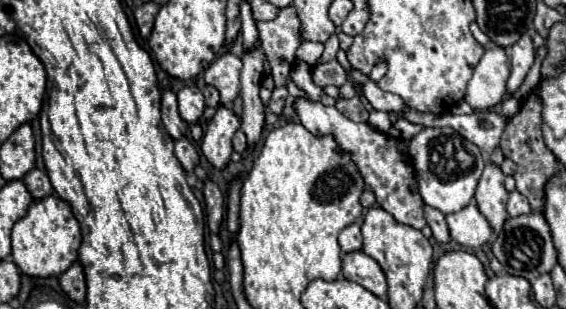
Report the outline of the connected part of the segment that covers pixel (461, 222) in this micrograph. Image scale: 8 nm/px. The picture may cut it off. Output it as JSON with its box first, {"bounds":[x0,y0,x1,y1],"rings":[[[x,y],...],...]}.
{"bounds":[447,203,493,249],"rings":[[[469,203],[461,211],[447,215],[447,225],[451,239],[469,249],[483,247],[493,235],[487,219],[481,215],[475,203]]]}

